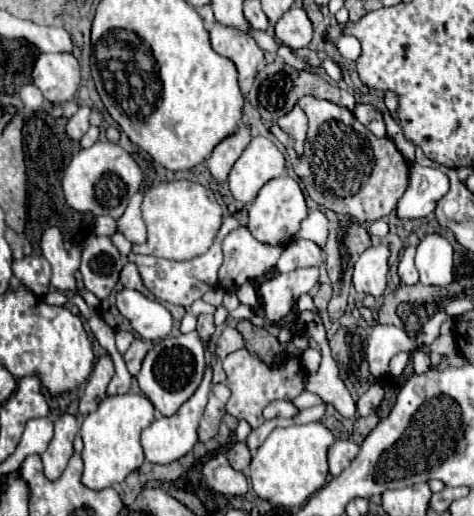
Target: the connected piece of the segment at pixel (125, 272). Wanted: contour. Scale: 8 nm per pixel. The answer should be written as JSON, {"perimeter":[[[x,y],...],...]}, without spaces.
{"perimeter":[[[126,263],[126,265],[124,265],[124,269],[122,269],[122,273],[120,273],[120,283],[122,283],[124,287],[128,287],[128,289],[138,289],[138,291],[142,291],[142,293],[144,293],[144,289],[146,289],[134,263]]]}

